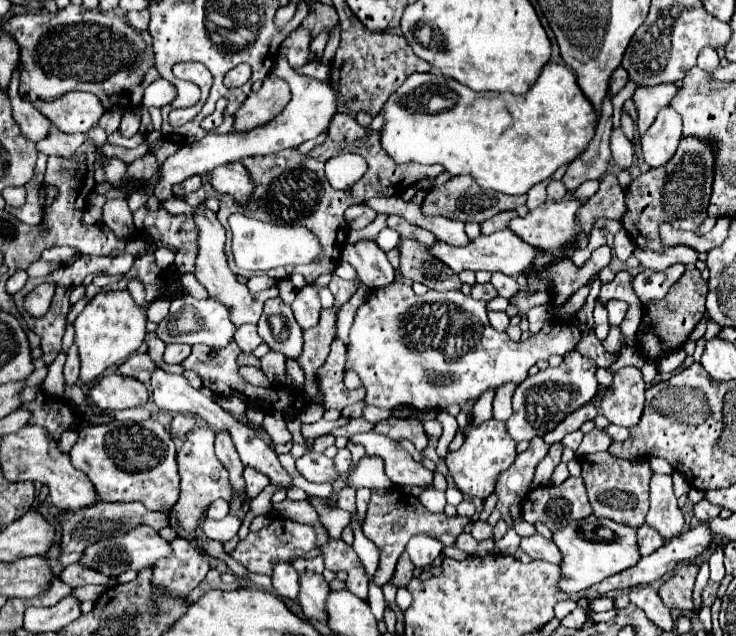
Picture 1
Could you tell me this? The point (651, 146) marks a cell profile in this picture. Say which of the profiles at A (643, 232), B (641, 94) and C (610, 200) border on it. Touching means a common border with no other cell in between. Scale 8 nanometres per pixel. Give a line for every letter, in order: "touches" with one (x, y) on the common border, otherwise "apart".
A: touches (671, 157)
B: touches (654, 120)
C: apart

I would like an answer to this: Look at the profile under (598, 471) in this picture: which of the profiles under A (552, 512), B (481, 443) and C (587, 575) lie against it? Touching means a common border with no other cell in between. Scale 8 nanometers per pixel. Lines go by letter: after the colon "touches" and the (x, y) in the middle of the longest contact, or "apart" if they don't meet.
A: touches (587, 494)
B: apart
C: touches (615, 520)

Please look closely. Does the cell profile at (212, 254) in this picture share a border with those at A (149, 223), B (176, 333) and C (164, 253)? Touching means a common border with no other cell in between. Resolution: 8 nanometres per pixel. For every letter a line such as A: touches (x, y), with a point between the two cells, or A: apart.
A: touches (197, 242)
B: touches (227, 306)
C: apart

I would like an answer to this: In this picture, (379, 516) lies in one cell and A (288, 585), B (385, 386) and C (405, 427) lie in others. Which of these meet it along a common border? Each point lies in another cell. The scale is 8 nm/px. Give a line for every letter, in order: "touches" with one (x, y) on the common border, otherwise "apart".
A: apart
B: apart
C: apart

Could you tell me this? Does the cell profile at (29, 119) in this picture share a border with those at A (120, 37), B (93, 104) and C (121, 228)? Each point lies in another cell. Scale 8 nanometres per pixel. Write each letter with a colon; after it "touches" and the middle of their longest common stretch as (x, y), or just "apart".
A: touches (19, 87)
B: touches (43, 114)
C: apart

